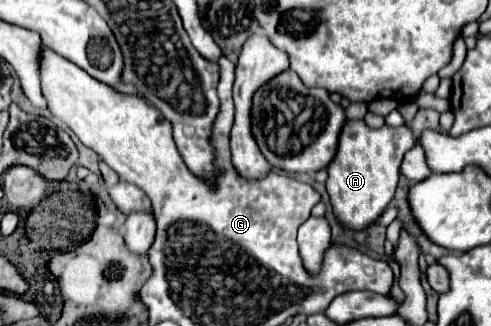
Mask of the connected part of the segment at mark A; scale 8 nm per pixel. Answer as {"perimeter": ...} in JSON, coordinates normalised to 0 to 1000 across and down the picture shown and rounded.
{"perimeter":[[[703,371],[690,414],[686,475],[678,482],[678,500],[670,500],[666,512],[666,592],[674,604],[682,660],[695,672],[703,696],[739,702],[780,653],[780,641],[800,610],[821,475],[841,445],[845,420],[825,383],[780,383],[772,396],[760,396],[743,371]]]}

